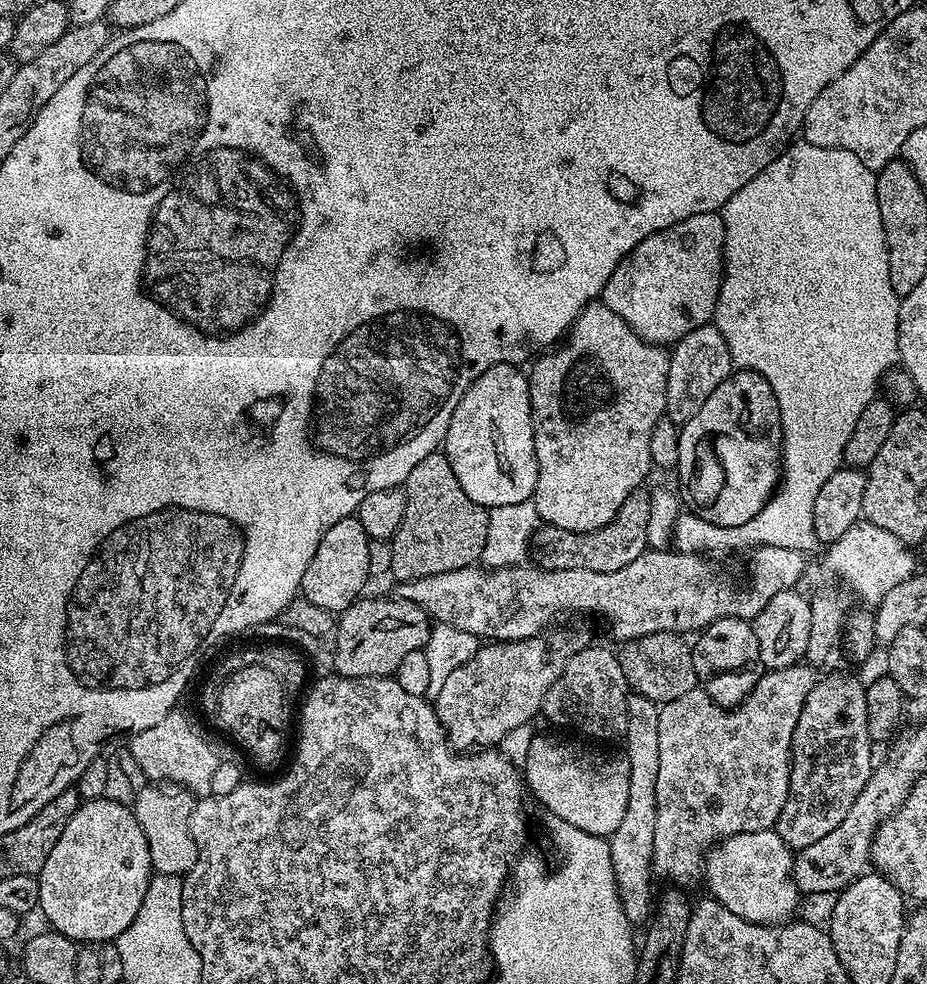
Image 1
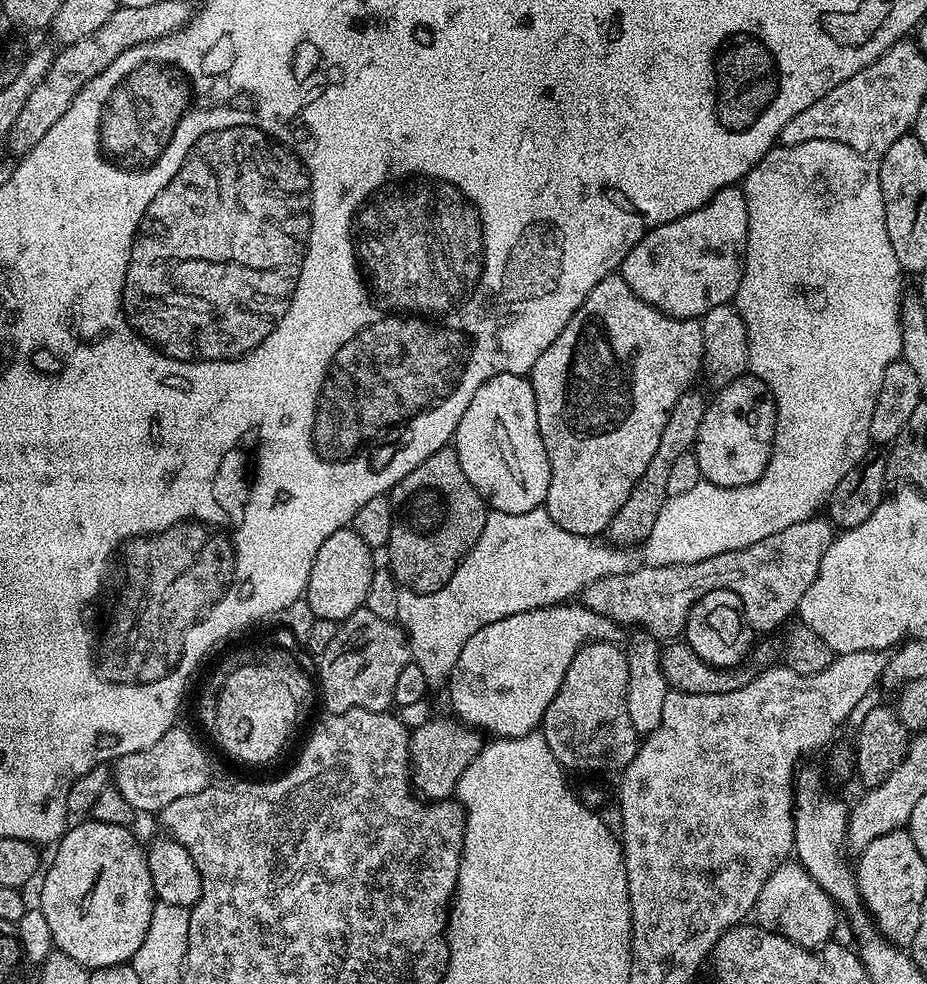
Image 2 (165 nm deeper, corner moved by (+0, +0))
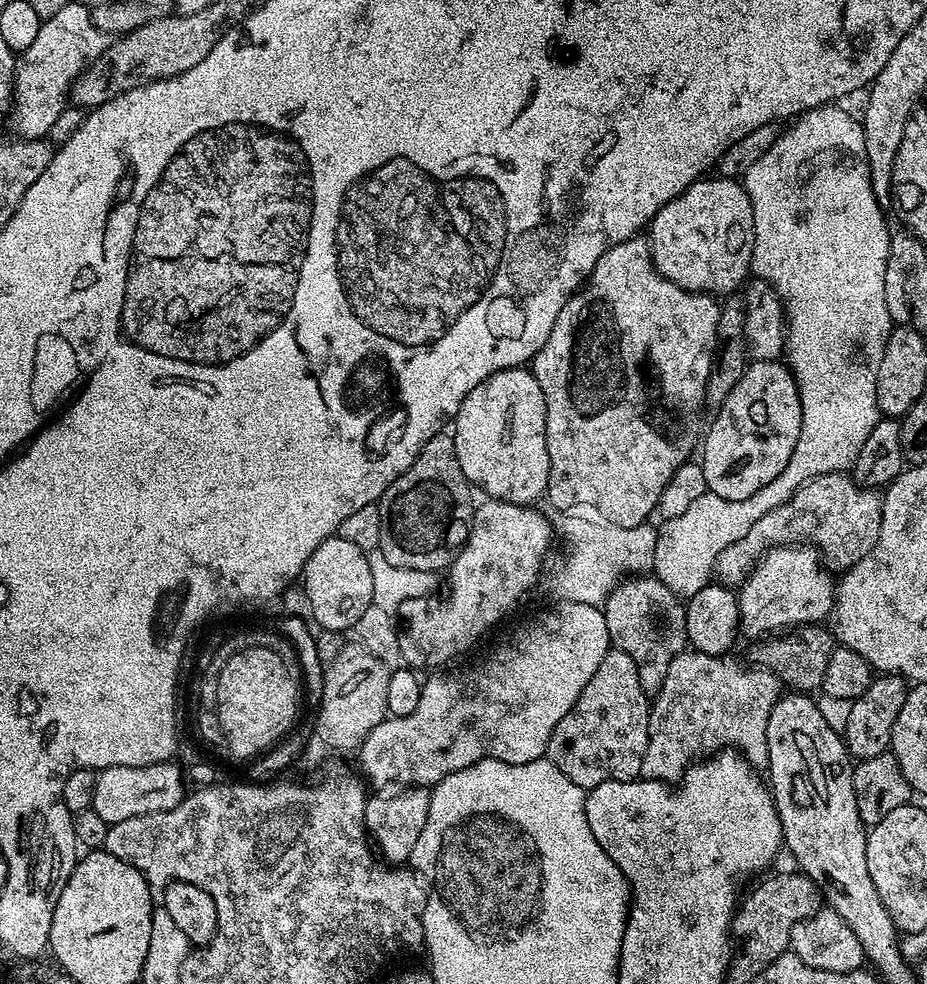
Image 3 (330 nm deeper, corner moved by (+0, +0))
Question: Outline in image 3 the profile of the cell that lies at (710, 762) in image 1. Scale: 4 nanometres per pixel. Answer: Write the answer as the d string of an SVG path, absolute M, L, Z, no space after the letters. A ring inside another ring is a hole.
M685 650L676 655L674 662L670 662L670 670L666 670L666 682L662 682L662 686L655 692L654 699L650 704L650 711L648 713L648 745L646 746L646 758L642 758L642 770L640 771L640 776L643 779L662 780L665 782L679 781L680 777L684 774L684 769L690 767L693 762L699 761L701 758L711 757L721 750L735 750L741 753L753 768L757 770L767 769L768 747L766 746L766 724L770 718L770 710L781 698L782 685L776 677L775 672L767 672L765 668L749 666L747 663L744 663L745 665L736 664L734 657L735 655L732 654L711 656L705 652Z

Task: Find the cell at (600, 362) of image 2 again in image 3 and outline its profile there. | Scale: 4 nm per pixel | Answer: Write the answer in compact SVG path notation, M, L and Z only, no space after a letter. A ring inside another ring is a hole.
M633 238L618 246L610 246L610 250L606 250L602 258L598 258L588 279L568 299L566 306L562 306L554 322L554 330L550 330L550 338L546 338L546 346L542 346L542 350L530 364L530 370L536 376L538 386L542 386L546 402L546 450L550 454L546 500L558 508L556 510L572 510L577 504L580 507L577 509L591 514L598 521L614 526L632 527L649 523L648 515L657 511L667 483L673 478L675 471L690 460L693 455L691 452L695 448L697 451L696 427L700 424L700 408L705 407L706 382L710 379L712 361L716 358L716 327L719 317L720 304L715 295L691 292L658 274L658 270L652 264L647 239Z

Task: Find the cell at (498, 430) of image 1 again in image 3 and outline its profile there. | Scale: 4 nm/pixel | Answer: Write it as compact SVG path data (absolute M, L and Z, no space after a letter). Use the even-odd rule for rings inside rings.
M527 367L495 372L486 378L486 382L474 386L474 390L470 390L460 404L454 427L456 432L453 431L451 437L458 454L458 466L462 466L462 474L466 474L469 484L479 491L481 488L485 497L532 506L539 496L541 499L547 493L550 454L546 450L546 402L542 386L538 386L536 376Z

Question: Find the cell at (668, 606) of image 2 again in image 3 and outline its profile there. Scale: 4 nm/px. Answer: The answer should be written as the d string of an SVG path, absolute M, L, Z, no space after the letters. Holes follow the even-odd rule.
M843 472L815 476L812 480L805 480L804 485L792 495L782 506L774 506L770 514L762 514L754 526L750 526L747 534L742 534L738 542L726 546L722 554L716 556L715 575L719 583L725 586L739 586L750 575L758 561L763 558L770 548L783 548L794 544L806 544L820 553L824 567L836 574L843 574L853 568L870 550L874 550L874 542L878 542L878 530L882 530L882 506L884 505L881 493L874 488L862 488L851 475Z

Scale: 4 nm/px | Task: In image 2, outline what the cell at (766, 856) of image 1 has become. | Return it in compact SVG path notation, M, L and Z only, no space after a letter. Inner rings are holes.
M780 862L766 878L766 886L754 909L754 920L759 927L768 932L777 932L779 936L792 940L803 948L817 949L833 939L832 931L836 928L838 909L826 890L810 878L810 874L799 862Z

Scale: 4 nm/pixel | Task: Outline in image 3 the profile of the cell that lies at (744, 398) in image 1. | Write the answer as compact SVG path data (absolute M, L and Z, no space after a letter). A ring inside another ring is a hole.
M752 360L738 378L738 386L730 390L726 402L713 416L708 437L702 440L708 491L727 500L758 494L766 482L774 482L786 470L786 462L798 446L802 406L791 368L780 360Z

